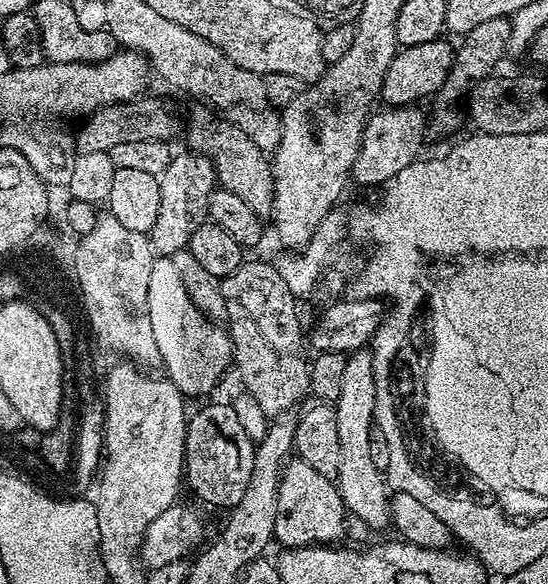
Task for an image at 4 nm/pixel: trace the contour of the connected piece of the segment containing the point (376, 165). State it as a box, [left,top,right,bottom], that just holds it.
[351,106,427,185]

